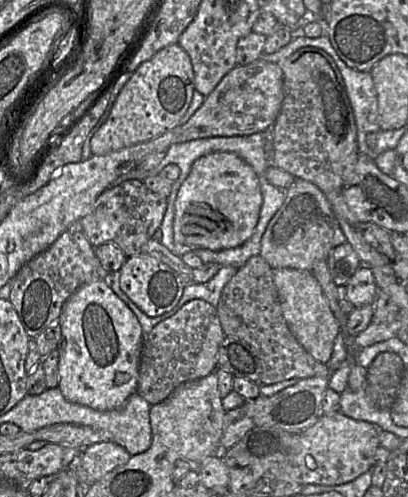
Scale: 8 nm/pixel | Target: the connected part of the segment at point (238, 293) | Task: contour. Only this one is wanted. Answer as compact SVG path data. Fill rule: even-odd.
M259 254L251 257L227 282L216 310L224 335L244 340L256 351L261 367L260 384L314 376L329 378L333 372L315 360L290 331L274 284L274 270Z

